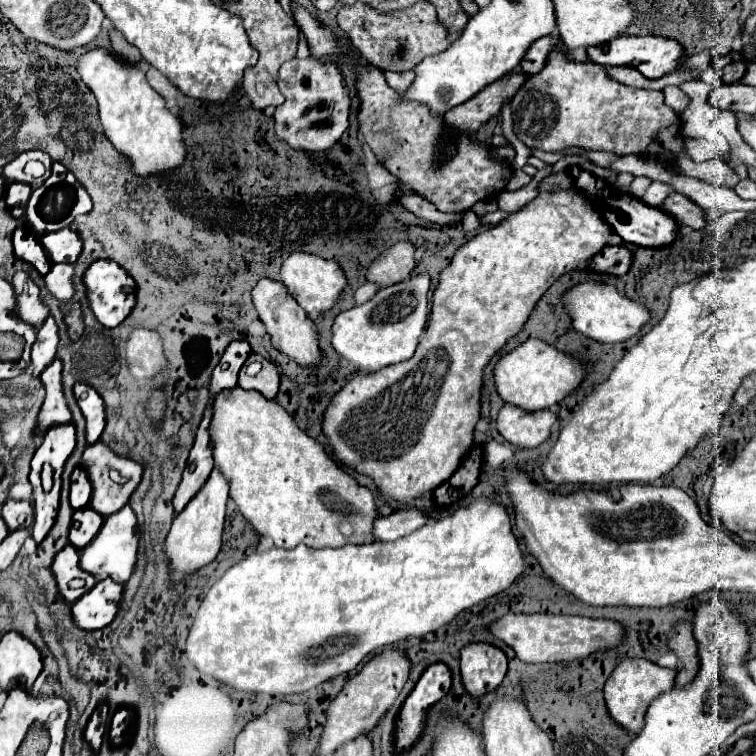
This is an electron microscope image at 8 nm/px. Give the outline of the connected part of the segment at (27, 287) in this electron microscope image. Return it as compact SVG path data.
M18 271L12 279L16 297L18 297L18 315L22 321L30 323L32 327L40 327L48 317L50 309L40 299L40 287L30 279L26 271Z

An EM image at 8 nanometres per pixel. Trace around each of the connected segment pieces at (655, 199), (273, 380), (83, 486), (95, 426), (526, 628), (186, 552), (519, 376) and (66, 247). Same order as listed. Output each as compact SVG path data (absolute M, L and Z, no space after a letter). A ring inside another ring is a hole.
M654 181L648 189L646 189L646 195L642 197L642 201L646 203L646 205L652 205L652 207L660 207L662 205L662 201L666 199L666 193L670 195L674 189L670 187L670 185L666 185L666 183L660 183L660 181Z
M250 353L250 357L246 359L244 367L240 369L238 387L242 387L242 389L254 389L254 391L262 393L262 395L268 397L268 399L276 399L278 387L280 387L280 373L278 373L276 363L266 361L264 357L260 357L260 355L256 355L256 353ZM252 361L260 361L260 363L262 363L262 371L260 371L256 377L248 377L248 375L246 375L246 367L248 367Z
M78 467L72 473L72 487L70 487L70 505L72 509L82 509L88 505L92 493L92 485L88 481L88 475L82 467Z
M86 383L74 385L76 401L86 417L86 439L88 443L96 443L106 427L106 405L98 391Z
M508 613L490 625L490 633L496 639L510 645L516 657L524 663L566 663L582 659L588 657L590 653L596 653L602 647L616 647L624 637L622 625L610 619L588 619L550 613L534 613L534 615Z
M214 467L202 489L192 497L192 501L184 507L184 511L176 515L172 529L166 537L166 555L170 557L172 581L180 581L216 559L222 545L220 537L224 527L226 501L228 501L228 479L220 473L220 469Z
M528 339L520 347L516 347L512 353L502 357L494 369L496 377L496 389L498 395L516 407L522 407L526 411L540 411L548 409L556 403L560 403L564 397L568 397L588 375L590 365L582 363L580 359L540 341L540 339Z
M74 229L46 233L40 239L54 263L74 263L82 251L82 239Z

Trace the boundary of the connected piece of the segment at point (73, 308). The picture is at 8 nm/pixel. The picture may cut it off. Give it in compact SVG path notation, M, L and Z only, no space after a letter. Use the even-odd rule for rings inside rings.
M74 299L62 303L62 313L64 313L64 321L68 325L70 339L78 341L80 333L84 331L84 319L82 319L82 307L80 307L80 303L74 301Z

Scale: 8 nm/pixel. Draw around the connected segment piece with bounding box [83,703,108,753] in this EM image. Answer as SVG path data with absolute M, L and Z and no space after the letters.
M100 703L98 709L92 713L83 734L84 741L92 745L95 753L100 749L104 731L106 731L106 723L108 723L108 703Z

